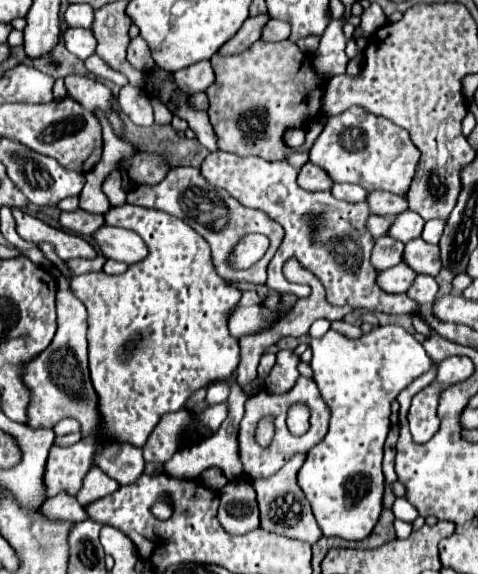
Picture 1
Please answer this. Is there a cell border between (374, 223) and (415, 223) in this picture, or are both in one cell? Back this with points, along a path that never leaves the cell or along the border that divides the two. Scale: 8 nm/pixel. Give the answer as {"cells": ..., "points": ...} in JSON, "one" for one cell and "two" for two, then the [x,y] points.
{"cells":"two","points":[[387,235],[387,230],[390,230],[391,218]]}

